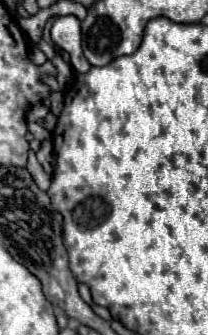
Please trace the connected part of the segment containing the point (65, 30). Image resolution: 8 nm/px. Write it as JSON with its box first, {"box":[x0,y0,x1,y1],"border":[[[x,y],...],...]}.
{"box":[52,16,90,74],"border":[[[60,16],[56,18],[56,22],[52,24],[52,40],[56,46],[60,46],[62,50],[70,52],[72,58],[72,68],[78,74],[84,74],[90,70],[90,64],[86,62],[84,54],[82,54],[82,36],[80,36],[80,20],[76,16]]]}

